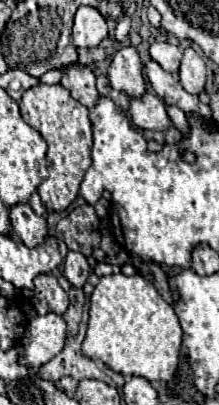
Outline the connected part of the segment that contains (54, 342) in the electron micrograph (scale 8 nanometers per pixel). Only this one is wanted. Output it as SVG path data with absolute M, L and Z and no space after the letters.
M48 312L44 316L34 316L26 324L26 336L18 348L22 348L22 360L26 360L26 364L40 368L62 352L66 340L66 320L56 312Z

